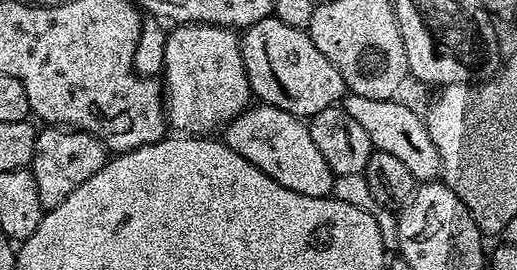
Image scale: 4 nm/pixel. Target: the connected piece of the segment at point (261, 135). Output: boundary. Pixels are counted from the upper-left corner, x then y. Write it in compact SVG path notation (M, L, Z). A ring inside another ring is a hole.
M258 103L246 108L225 126L224 140L236 155L244 155L248 163L260 167L264 175L276 179L276 183L280 183L280 187L288 187L288 191L313 197L333 194L336 174L328 167L324 155L320 155L320 147L312 143L309 124L303 118Z

